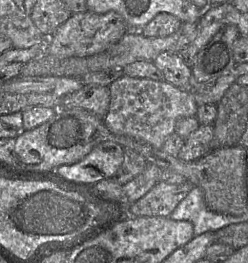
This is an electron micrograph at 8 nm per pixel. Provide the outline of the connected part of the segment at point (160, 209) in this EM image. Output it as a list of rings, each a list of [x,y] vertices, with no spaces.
[[[160,181],[141,199],[128,206],[128,214],[136,217],[170,217],[194,187],[189,181],[180,185]]]

